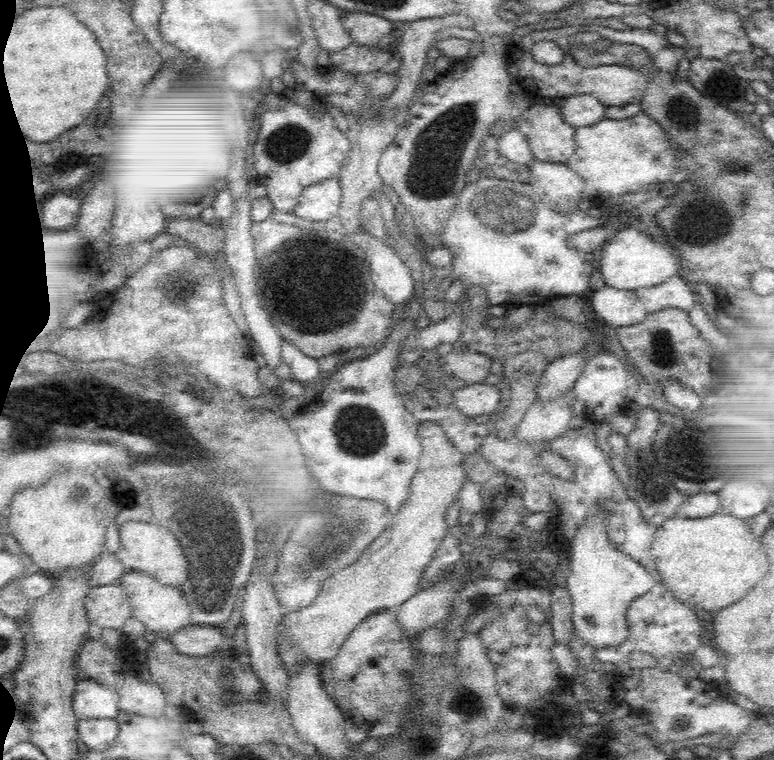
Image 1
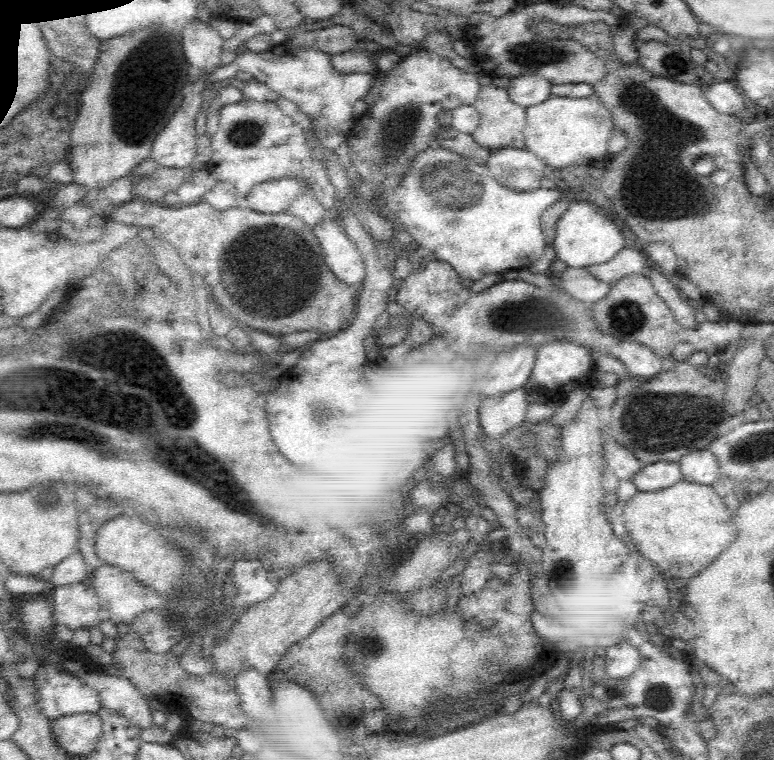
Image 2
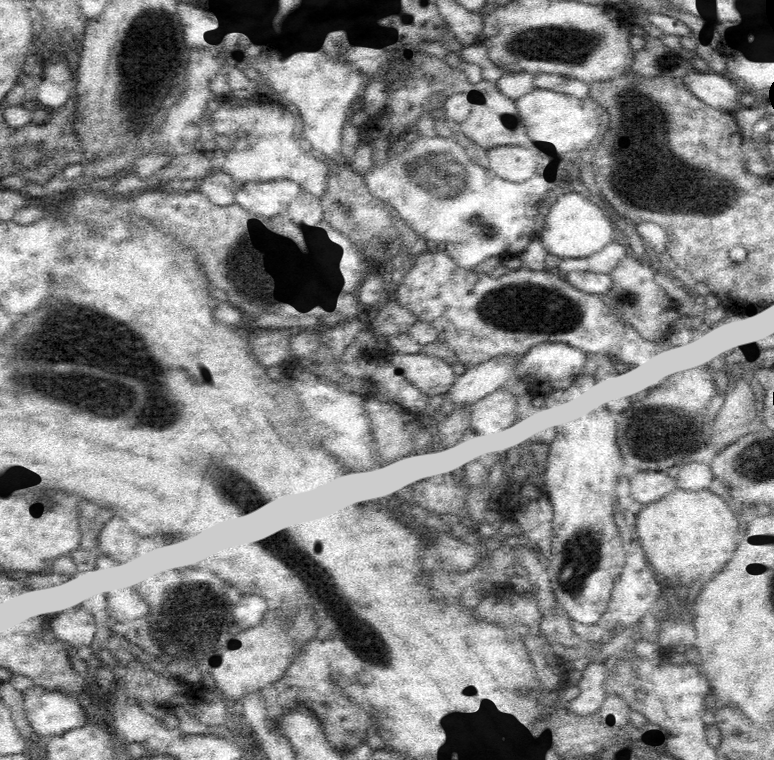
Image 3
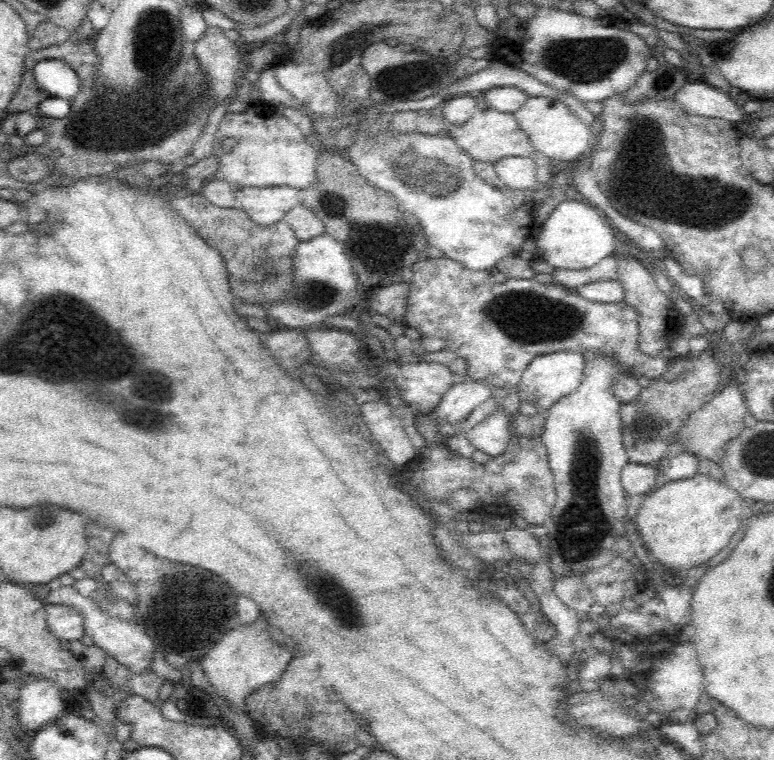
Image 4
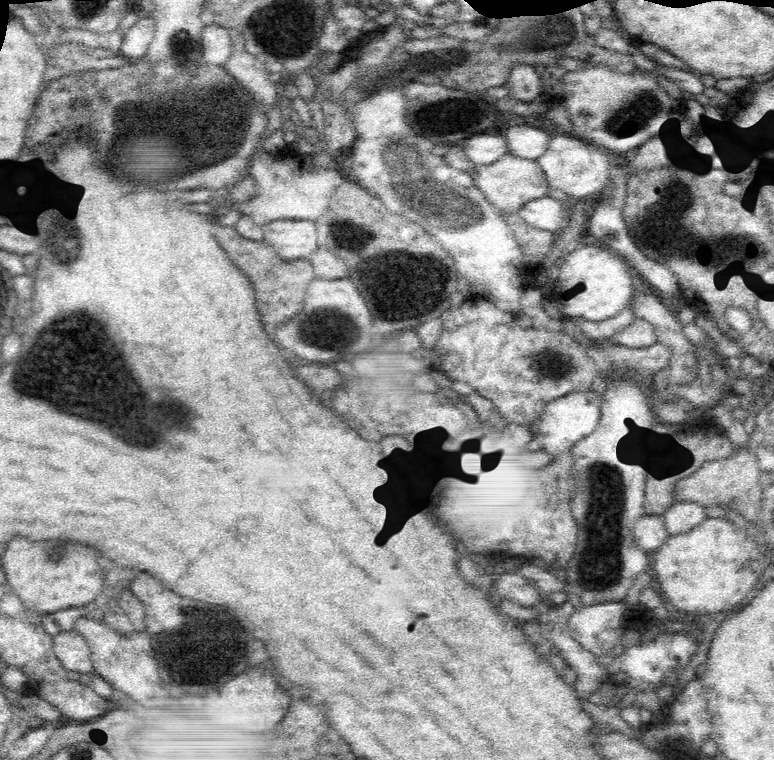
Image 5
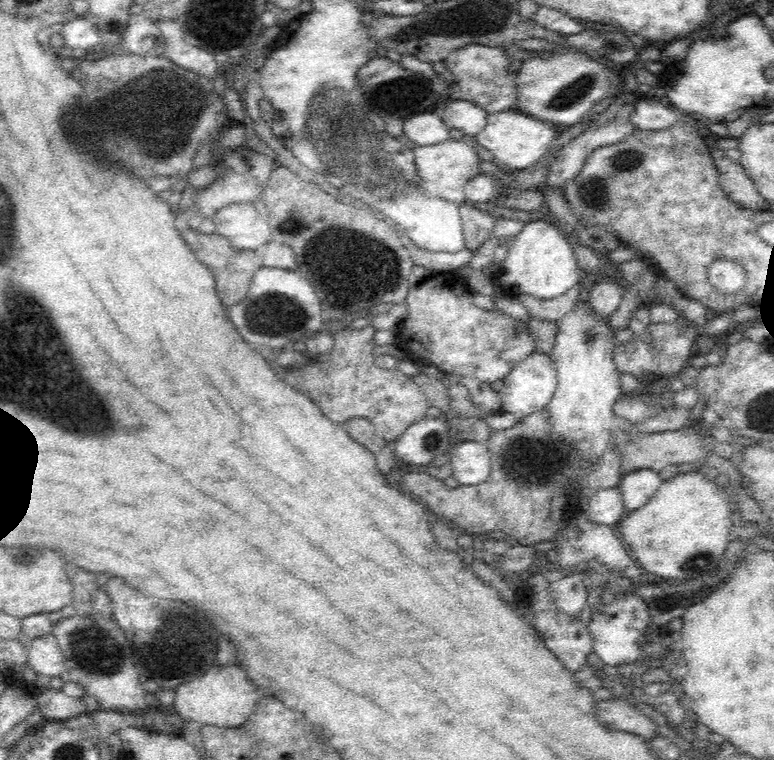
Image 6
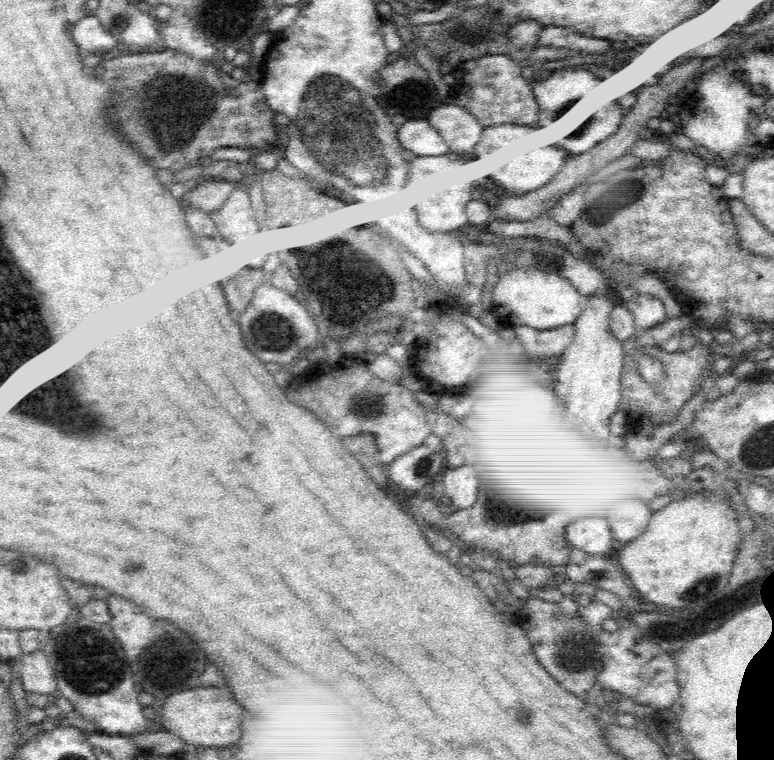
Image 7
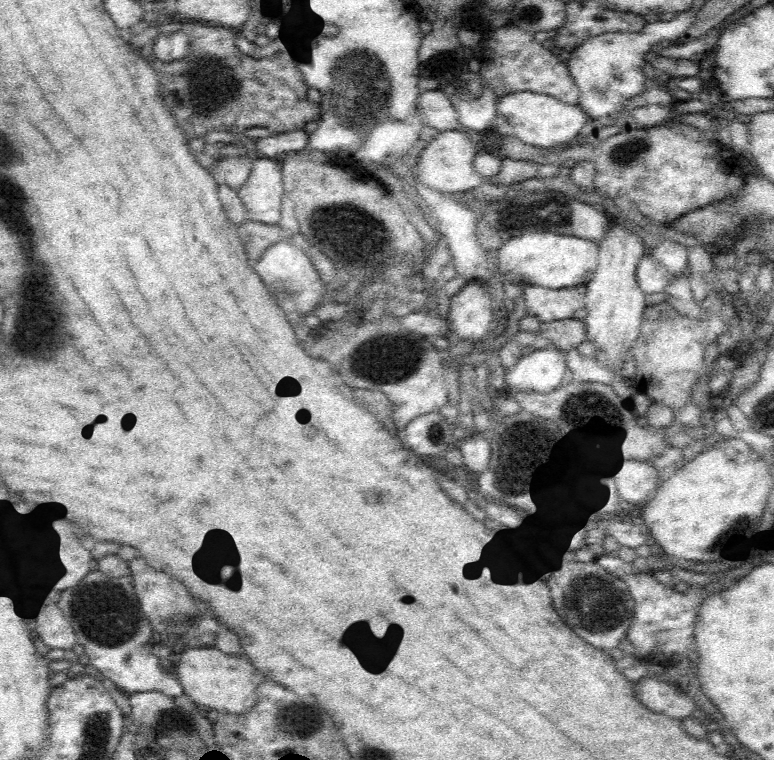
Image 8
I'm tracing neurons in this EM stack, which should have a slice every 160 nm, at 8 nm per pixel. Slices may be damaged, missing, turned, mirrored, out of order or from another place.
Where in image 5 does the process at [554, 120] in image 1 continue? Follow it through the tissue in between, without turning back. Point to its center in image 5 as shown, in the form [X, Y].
[511, 182]

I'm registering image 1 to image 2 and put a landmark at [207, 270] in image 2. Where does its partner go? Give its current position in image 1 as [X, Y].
[246, 282]

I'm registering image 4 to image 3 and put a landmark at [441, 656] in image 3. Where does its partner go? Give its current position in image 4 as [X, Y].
[436, 643]

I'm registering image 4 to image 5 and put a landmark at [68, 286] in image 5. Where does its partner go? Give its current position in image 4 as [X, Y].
[43, 258]

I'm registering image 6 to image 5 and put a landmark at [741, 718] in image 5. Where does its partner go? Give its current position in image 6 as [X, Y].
[719, 680]

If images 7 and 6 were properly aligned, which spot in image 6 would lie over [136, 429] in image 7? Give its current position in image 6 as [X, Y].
[135, 415]

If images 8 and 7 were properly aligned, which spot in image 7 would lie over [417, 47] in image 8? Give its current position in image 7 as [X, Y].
[392, 74]

